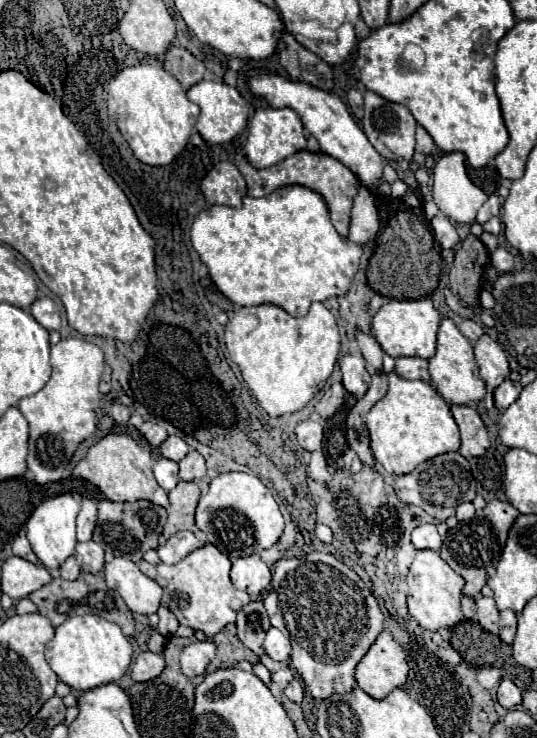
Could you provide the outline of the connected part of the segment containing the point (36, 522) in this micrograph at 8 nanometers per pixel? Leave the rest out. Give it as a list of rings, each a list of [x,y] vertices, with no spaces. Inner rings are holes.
[[[56,495],[52,499],[46,499],[32,511],[26,523],[26,535],[36,557],[46,569],[58,569],[70,555],[74,555],[78,511],[80,511],[80,503],[72,495]]]

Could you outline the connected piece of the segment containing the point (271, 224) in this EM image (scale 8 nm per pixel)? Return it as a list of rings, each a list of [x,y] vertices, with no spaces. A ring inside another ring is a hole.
[[[302,185],[280,187],[272,191],[270,197],[260,199],[246,195],[240,209],[214,205],[194,219],[190,239],[202,263],[206,263],[216,287],[234,305],[274,303],[288,311],[292,317],[304,317],[314,301],[346,295],[362,257],[362,247],[358,243],[352,243],[348,237],[336,233],[334,225],[330,223],[324,199]]]

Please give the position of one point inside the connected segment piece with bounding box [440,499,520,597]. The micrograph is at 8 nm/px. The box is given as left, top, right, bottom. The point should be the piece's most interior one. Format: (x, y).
(473, 549)

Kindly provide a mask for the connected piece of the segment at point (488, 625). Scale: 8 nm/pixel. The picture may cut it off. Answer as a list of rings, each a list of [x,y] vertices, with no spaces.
[[[476,597],[476,607],[478,607],[478,623],[482,629],[490,633],[498,633],[498,609],[492,597]]]

